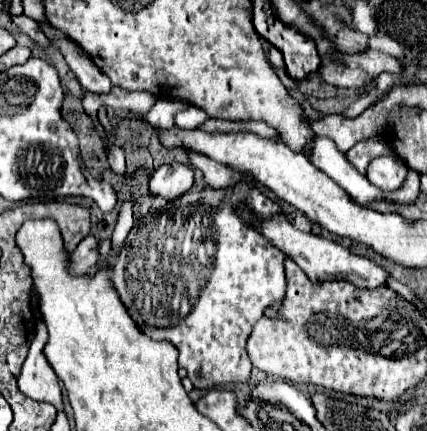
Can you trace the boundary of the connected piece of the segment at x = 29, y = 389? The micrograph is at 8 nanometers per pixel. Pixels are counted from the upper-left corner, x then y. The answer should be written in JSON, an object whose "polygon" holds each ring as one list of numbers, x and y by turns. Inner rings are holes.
{"polygon":[[41,320,35,326,35,338,31,342,27,360,19,376,19,390,33,400,49,402,57,410,63,410,59,378,43,354,45,344,47,344,47,326]]}

